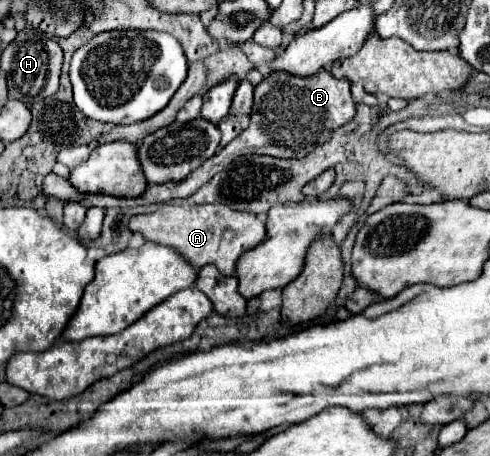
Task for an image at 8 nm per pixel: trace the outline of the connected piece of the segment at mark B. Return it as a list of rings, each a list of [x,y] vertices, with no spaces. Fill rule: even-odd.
[[[319,70],[313,76],[301,78],[291,74],[271,72],[257,88],[255,88],[255,106],[251,114],[251,124],[243,130],[233,142],[225,148],[219,148],[213,158],[209,158],[203,166],[193,170],[189,178],[181,182],[165,182],[161,186],[149,186],[147,192],[139,198],[113,198],[101,194],[87,194],[81,204],[85,208],[99,206],[99,208],[129,208],[139,204],[153,204],[153,202],[167,202],[173,198],[187,198],[197,192],[213,174],[225,170],[235,158],[245,154],[267,154],[275,158],[303,158],[307,156],[315,144],[325,142],[333,130],[347,124],[355,116],[355,104],[349,92],[349,80],[337,80],[325,70]]]

